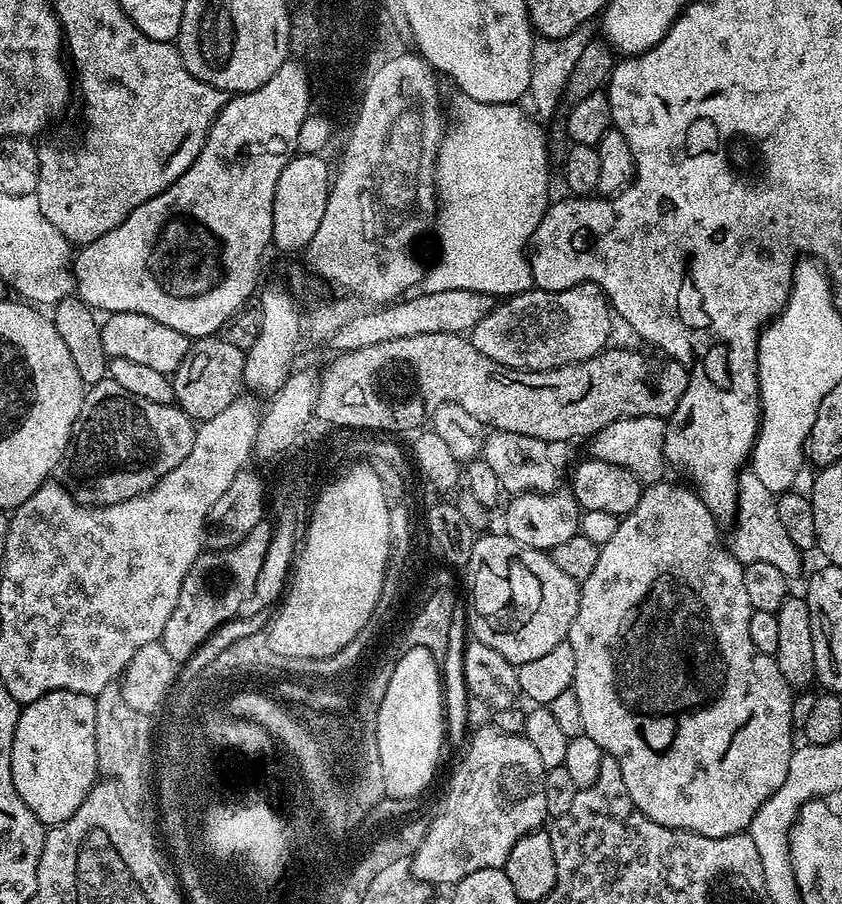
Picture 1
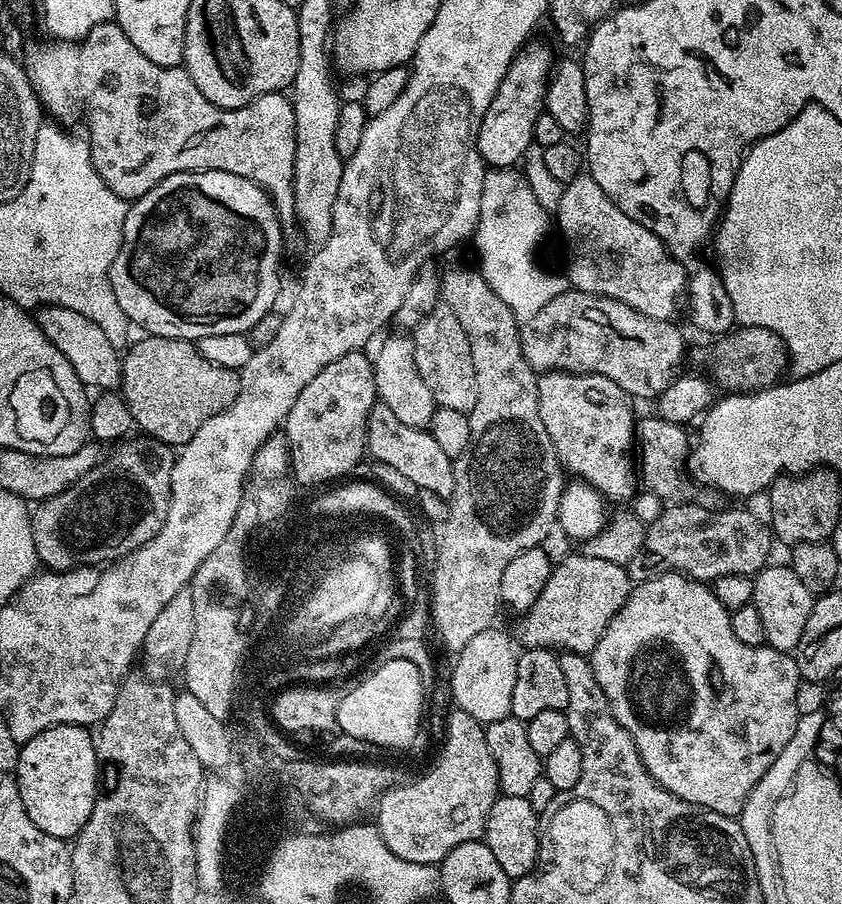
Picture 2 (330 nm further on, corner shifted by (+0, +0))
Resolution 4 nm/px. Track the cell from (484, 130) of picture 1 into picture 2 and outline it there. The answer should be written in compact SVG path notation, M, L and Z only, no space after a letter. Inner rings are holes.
M515 167L492 168L483 173L484 189L480 195L480 220L476 224L474 241L476 252L480 255L478 271L484 281L506 302L517 321L534 318L550 298L566 291L566 280L556 272L547 272L536 261L536 252L544 240L544 231L550 224L550 216L534 198L528 180Z

